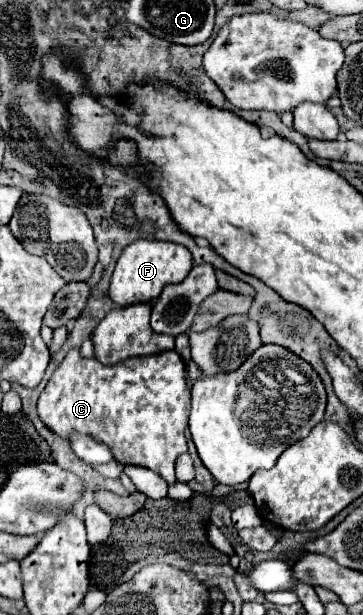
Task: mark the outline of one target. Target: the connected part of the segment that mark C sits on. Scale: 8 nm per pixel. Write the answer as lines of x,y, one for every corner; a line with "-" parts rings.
74,348
66,354
64,362
56,368
44,392
40,394
38,416
50,430
60,434
62,438
68,438
72,432
92,436
94,440
100,440
102,444
106,444
120,464
150,468
156,474
160,474
168,484
172,484
176,482
174,462
180,454
186,452
184,432
190,416
190,410
188,410
190,392
188,392
184,374
186,374
184,360
174,350
128,358
116,366
102,366
96,358
82,358
80,350

